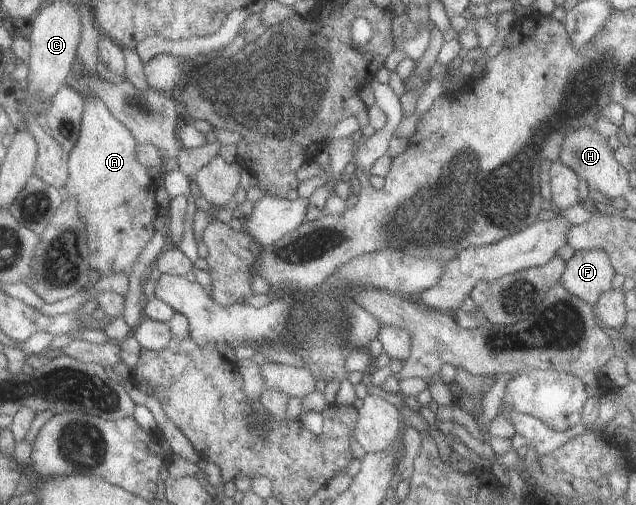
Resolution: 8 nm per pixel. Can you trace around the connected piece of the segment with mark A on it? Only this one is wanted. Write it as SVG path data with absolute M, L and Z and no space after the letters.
M92 95L87 97L86 113L82 118L82 133L78 145L70 153L70 180L64 192L66 197L79 200L80 217L87 227L88 242L91 242L90 261L93 273L99 272L108 279L113 273L130 276L133 264L137 262L141 250L155 234L155 190L153 180L147 174L147 167L137 157L138 141L132 132L111 114L105 101Z

